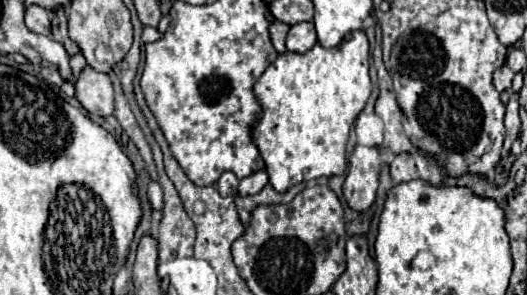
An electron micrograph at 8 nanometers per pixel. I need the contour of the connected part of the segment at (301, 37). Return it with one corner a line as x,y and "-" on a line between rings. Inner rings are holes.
299,22
287,34
287,50
289,52
307,52
317,42
313,22

